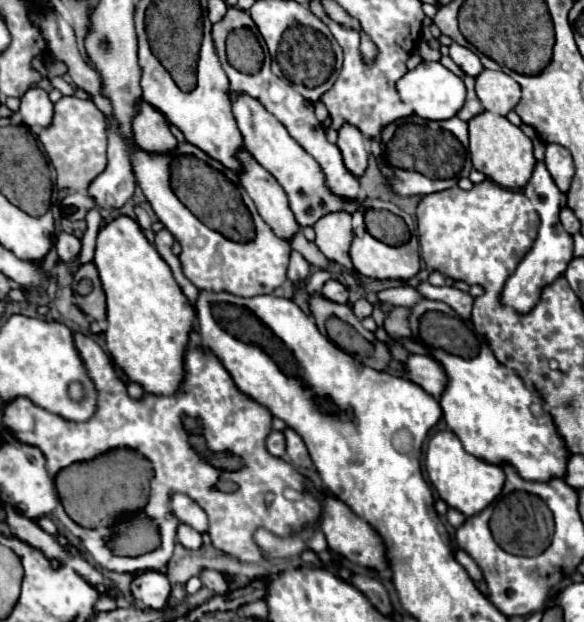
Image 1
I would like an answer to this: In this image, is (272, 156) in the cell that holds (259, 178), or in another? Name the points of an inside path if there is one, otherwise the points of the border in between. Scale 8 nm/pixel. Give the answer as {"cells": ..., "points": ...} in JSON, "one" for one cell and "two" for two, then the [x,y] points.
{"cells":"two","points":[[245,148],[255,158],[255,161],[267,169],[277,179],[279,185],[283,187],[283,191],[288,195],[295,219],[297,219],[302,228]]}

